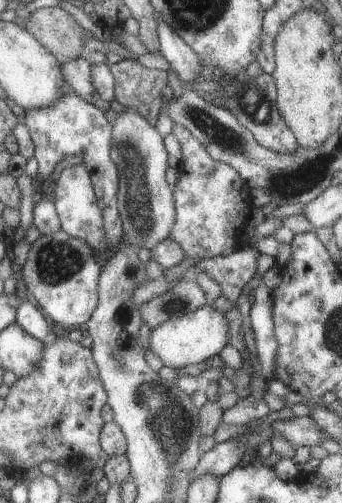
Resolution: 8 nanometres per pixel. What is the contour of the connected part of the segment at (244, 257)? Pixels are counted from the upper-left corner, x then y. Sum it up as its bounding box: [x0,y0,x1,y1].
[188,247,260,306]

